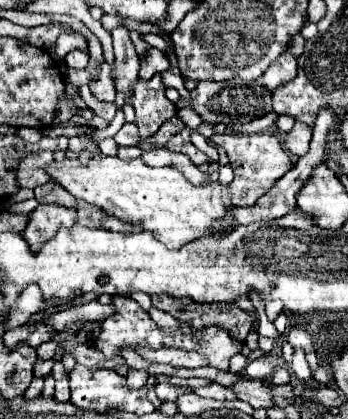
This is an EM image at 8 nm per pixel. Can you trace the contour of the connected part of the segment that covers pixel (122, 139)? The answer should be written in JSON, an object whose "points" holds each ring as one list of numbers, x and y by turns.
{"points":[[126,122,118,134,114,136,114,140,118,142,118,146,138,146,140,144,140,136,138,136,138,126,134,126,134,122]]}

